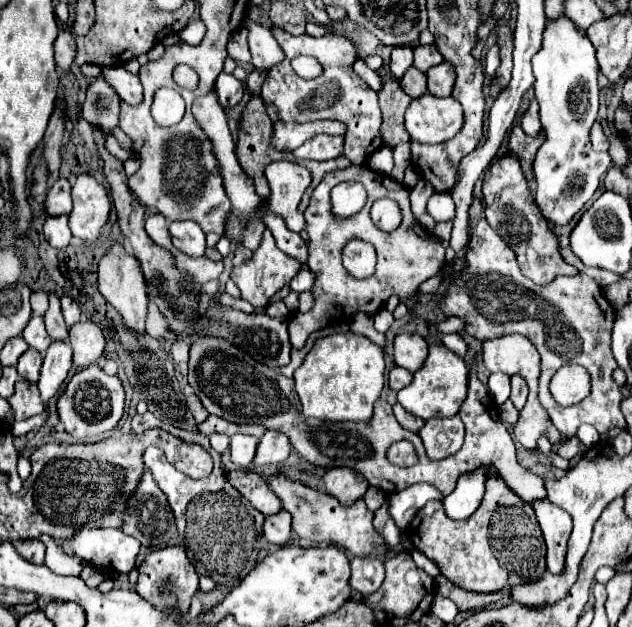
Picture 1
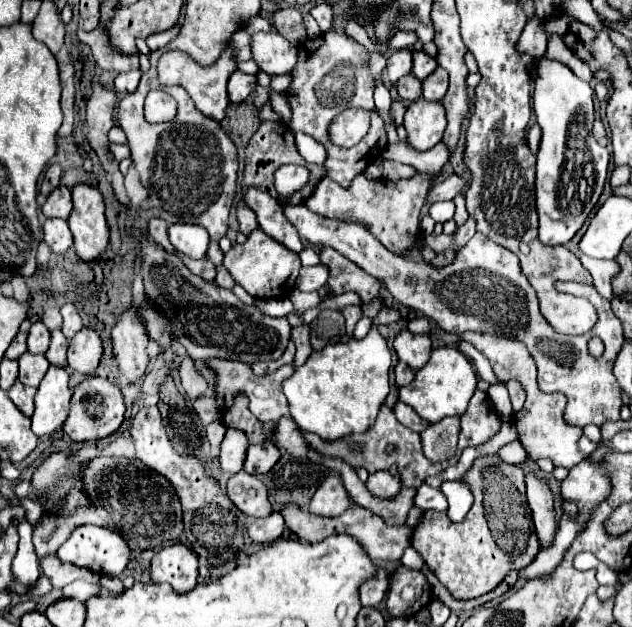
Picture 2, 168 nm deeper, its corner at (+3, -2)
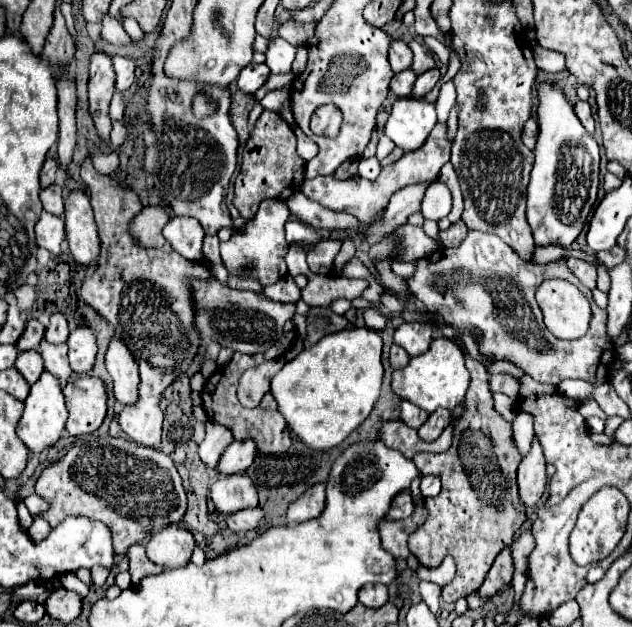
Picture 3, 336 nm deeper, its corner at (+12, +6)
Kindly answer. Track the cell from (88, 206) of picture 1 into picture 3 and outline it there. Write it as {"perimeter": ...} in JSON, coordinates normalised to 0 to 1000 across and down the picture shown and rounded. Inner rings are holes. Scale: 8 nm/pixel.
{"perimeter":[[[111,305],[104,314],[104,375],[120,419],[133,426],[155,419],[158,378],[139,308],[133,305]]]}

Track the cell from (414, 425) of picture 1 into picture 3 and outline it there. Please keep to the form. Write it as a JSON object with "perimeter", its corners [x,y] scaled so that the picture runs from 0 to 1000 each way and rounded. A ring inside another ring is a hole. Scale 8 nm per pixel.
{"perimeter":[[[636,640],[636,671],[639,671],[646,681],[661,684],[674,668],[677,668],[677,659],[674,659],[671,652],[652,646],[649,640]]]}

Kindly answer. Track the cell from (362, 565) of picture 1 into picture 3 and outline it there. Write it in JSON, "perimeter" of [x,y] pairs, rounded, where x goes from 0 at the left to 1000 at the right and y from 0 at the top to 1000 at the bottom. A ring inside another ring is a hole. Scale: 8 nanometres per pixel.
{"perimeter":[[[579,933],[570,939],[566,955],[573,965],[598,971],[598,968],[611,965],[611,959],[614,959],[614,936],[611,933]]]}

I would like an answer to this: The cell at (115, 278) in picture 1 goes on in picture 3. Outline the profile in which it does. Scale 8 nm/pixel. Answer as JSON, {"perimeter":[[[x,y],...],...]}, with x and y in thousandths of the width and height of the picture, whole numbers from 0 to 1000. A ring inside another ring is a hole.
{"perimeter":[[[180,537],[168,563],[168,585],[180,608],[184,643],[212,646],[218,640],[218,585],[203,553]]]}

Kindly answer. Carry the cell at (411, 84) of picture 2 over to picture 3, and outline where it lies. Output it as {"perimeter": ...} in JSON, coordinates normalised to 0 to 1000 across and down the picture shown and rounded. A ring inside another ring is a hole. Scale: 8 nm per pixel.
{"perimeter":[[[642,110],[636,116],[627,116],[617,129],[617,142],[630,152],[630,155],[649,155],[652,152],[652,139],[658,129],[658,116],[652,110]]]}

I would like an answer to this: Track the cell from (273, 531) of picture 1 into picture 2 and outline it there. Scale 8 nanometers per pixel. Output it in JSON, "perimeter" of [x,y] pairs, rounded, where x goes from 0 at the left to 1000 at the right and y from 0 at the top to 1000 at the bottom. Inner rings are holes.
{"perimeter":[[[432,815],[419,828],[400,828],[394,834],[394,844],[391,844],[394,856],[407,866],[416,866],[416,869],[445,860],[448,847],[451,847],[451,831],[448,831],[448,821],[441,815]]]}

